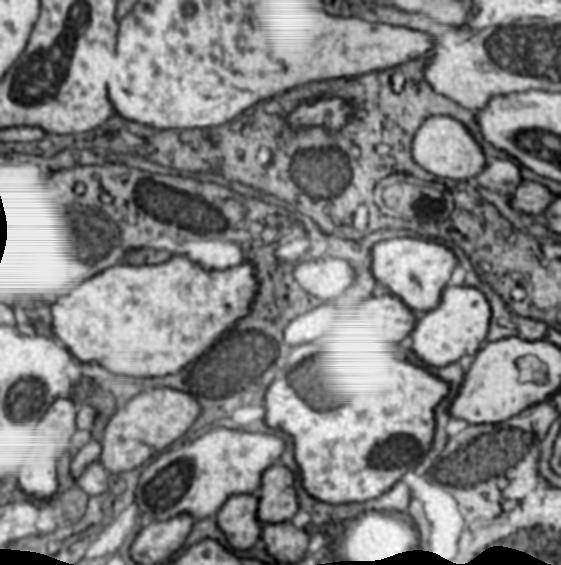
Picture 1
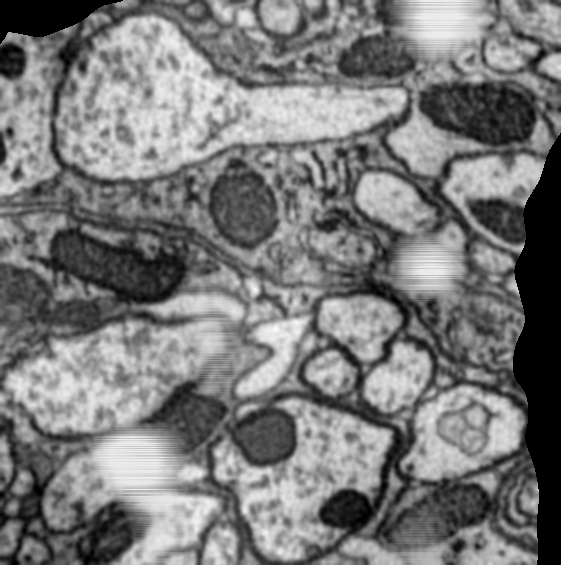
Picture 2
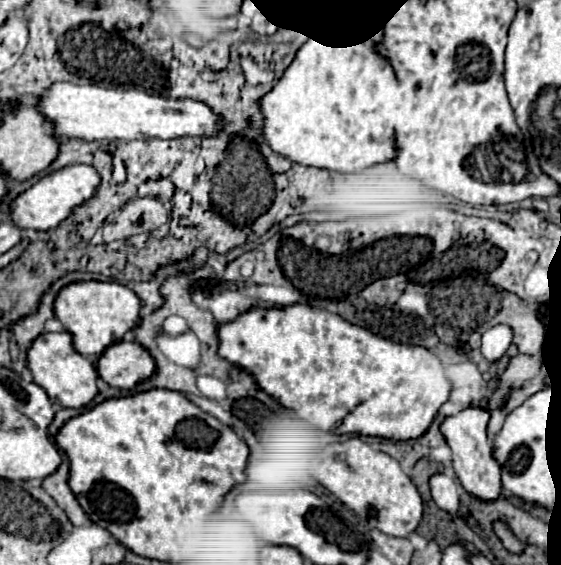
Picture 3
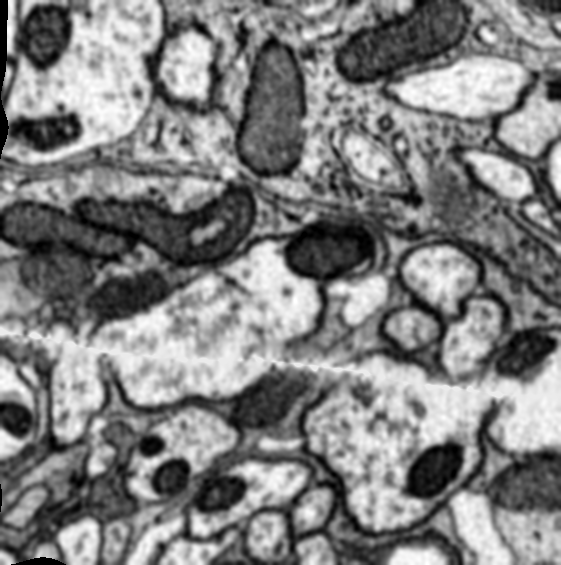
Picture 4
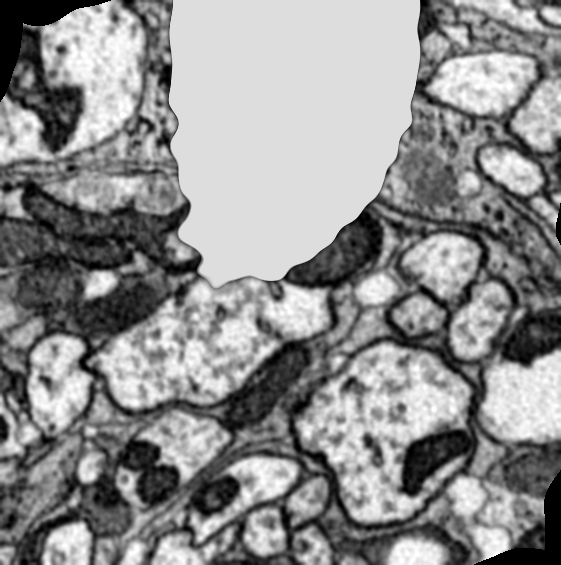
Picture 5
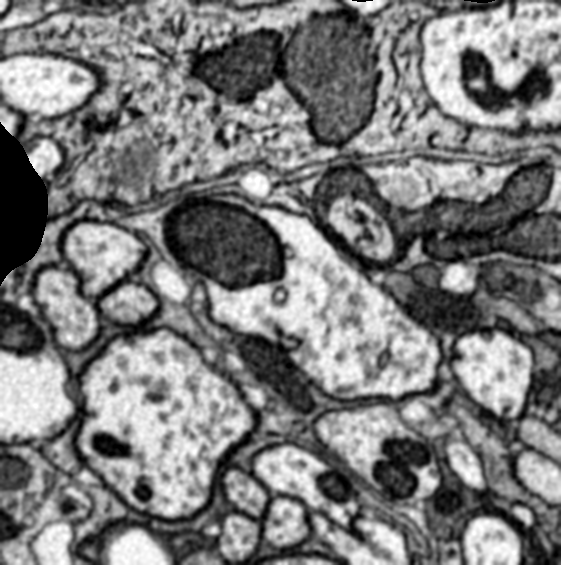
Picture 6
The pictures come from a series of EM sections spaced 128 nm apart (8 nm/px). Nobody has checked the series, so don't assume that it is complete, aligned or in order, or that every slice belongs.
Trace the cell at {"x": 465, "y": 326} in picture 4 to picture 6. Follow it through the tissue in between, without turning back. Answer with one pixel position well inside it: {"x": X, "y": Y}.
{"x": 75, "y": 323}

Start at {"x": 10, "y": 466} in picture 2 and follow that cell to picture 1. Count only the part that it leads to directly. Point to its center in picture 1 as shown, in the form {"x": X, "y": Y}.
{"x": 37, "y": 475}

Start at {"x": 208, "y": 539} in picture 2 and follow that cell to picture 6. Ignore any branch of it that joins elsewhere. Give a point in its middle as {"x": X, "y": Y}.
{"x": 244, "y": 493}

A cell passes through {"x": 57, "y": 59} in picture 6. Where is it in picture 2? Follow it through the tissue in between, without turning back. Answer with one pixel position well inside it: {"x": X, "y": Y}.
{"x": 140, "y": 101}

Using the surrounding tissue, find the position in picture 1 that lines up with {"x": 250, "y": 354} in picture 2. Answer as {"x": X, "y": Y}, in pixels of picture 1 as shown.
{"x": 319, "y": 292}

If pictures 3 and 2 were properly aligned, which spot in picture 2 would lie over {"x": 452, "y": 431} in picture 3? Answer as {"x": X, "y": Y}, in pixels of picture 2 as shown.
{"x": 18, "y": 423}

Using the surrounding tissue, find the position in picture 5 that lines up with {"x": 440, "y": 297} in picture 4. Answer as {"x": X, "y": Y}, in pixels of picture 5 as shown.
{"x": 431, "y": 294}

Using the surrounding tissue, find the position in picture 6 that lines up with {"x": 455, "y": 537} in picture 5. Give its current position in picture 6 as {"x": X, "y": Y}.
{"x": 105, "y": 537}

